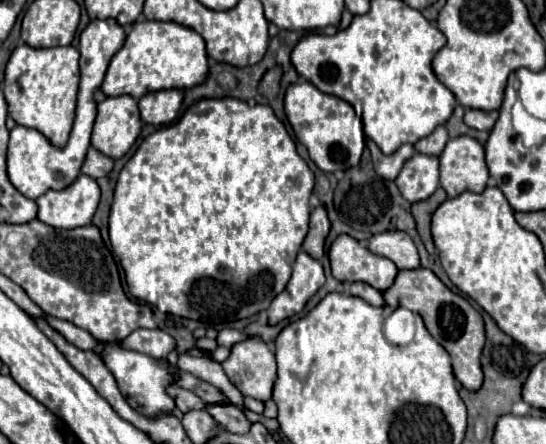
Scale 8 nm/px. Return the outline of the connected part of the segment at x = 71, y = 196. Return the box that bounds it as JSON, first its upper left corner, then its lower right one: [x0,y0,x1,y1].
[36,175,100,229]

